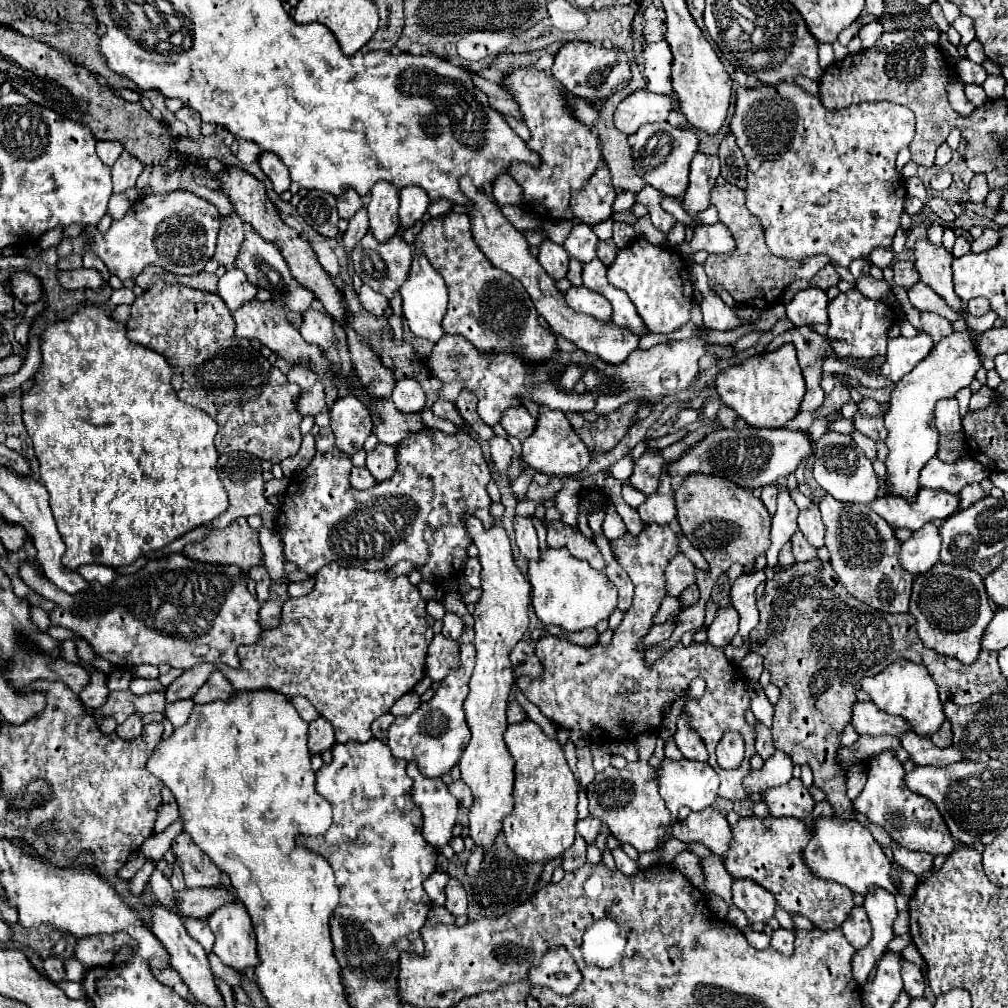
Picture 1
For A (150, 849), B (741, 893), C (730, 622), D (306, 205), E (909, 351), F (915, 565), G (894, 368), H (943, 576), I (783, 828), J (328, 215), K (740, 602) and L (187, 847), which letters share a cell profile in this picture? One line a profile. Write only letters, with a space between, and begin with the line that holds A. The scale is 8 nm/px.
A
B
C
D J
E G
F
H
I
K
L

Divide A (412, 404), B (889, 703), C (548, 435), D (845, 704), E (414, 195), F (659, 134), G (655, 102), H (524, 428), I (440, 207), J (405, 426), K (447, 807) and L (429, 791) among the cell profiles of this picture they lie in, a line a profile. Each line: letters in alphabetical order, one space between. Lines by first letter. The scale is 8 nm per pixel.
A
B
C
D
E
F
G
H
I
J
K L

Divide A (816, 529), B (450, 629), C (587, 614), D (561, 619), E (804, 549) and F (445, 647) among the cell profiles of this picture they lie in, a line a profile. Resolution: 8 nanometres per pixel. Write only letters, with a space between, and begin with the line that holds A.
A
B
C D
E
F

